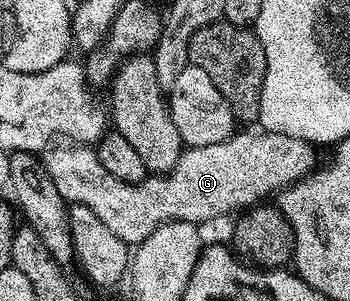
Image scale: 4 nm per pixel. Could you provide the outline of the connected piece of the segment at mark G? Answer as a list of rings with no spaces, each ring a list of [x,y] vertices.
[[[250,129],[248,133],[235,132],[231,138],[218,145],[206,145],[185,148],[175,163],[175,169],[164,174],[154,173],[143,179],[142,182],[128,183],[119,181],[111,176],[98,159],[95,148],[88,145],[75,145],[62,143],[51,146],[42,157],[44,168],[50,173],[51,180],[62,194],[68,204],[86,205],[101,218],[102,223],[108,229],[113,230],[122,241],[129,246],[137,246],[145,240],[156,228],[162,224],[171,223],[174,220],[182,220],[184,223],[204,223],[224,217],[234,211],[235,213],[247,210],[255,206],[262,199],[273,193],[292,186],[300,179],[304,179],[309,172],[316,169],[317,148],[301,138],[289,137],[286,134],[276,134],[273,131],[257,131]]]

